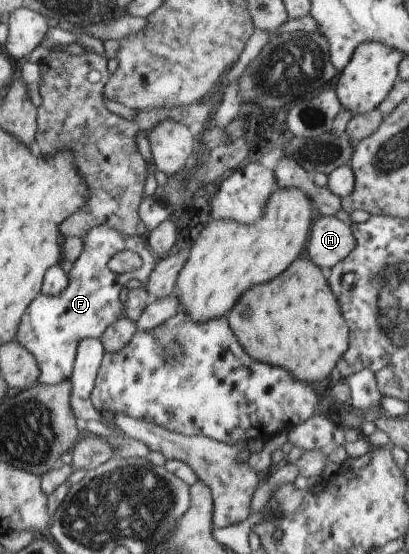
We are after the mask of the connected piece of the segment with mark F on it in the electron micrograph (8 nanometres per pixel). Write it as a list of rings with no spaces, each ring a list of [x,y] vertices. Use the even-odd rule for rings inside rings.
[[[97,225],[88,231],[83,238],[82,254],[69,272],[68,286],[58,296],[35,296],[17,330],[16,340],[37,360],[38,383],[55,385],[71,378],[79,342],[86,337],[101,338],[106,328],[121,316],[120,292],[126,282],[133,278],[146,280],[157,261],[144,237],[123,235],[109,225]],[[123,250],[137,252],[142,257],[143,263],[138,270],[122,274],[110,270],[109,260]]]

